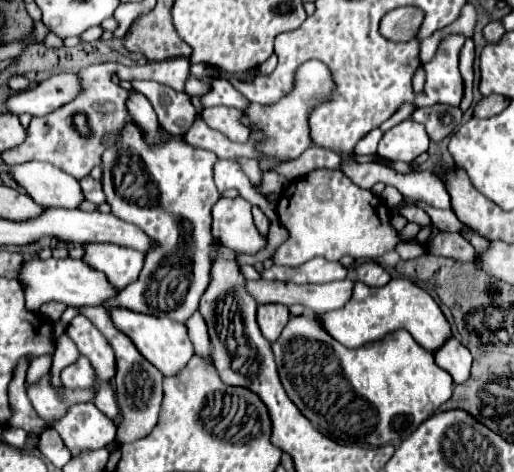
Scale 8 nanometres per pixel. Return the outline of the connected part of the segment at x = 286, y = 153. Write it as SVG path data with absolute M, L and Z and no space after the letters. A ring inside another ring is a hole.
M307 61L297 69L295 87L285 99L281 99L273 107L261 107L257 103L249 105L249 109L247 109L249 119L267 137L261 145L255 145L265 155L259 163L263 171L267 171L269 167L281 163L279 159L297 159L311 145L309 125L307 125L307 111L313 109L319 101L325 101L329 97L329 91L333 89L331 85L333 85L333 81L329 79L329 69L321 61Z

